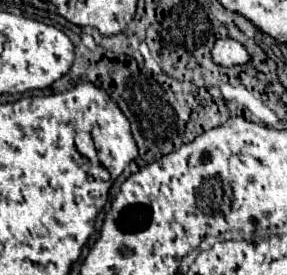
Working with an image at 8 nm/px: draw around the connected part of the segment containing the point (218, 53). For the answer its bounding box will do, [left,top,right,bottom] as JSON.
[212,38,250,66]

